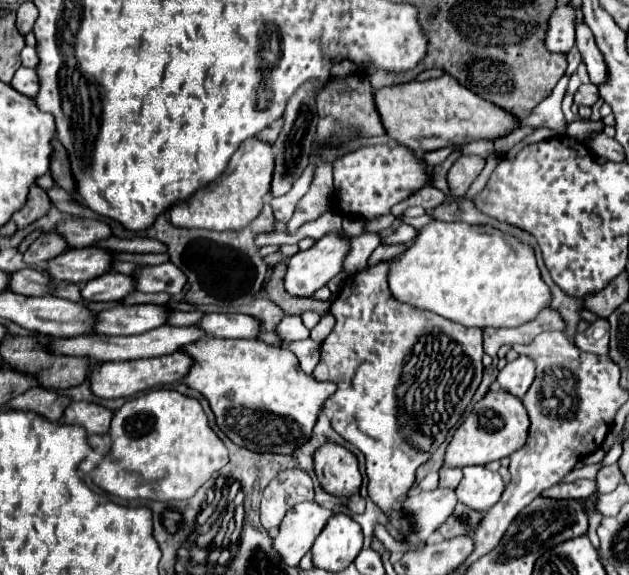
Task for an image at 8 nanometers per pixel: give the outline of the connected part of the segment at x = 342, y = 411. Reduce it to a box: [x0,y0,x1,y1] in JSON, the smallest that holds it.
[311,263,483,537]

